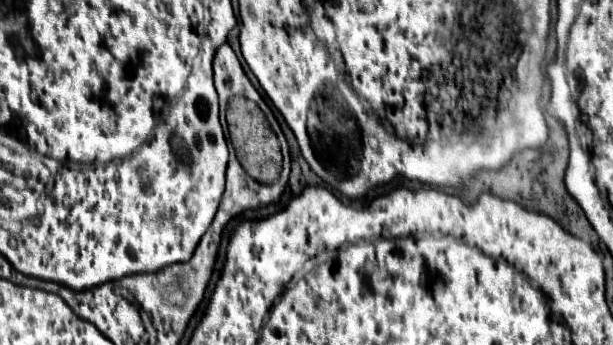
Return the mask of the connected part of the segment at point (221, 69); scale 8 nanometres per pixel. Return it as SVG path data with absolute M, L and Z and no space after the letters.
M224 43L214 59L214 85L220 95L222 109L226 109L230 97L246 97L256 101L260 107L266 107L260 93L254 89L250 79L246 77L236 53L228 43Z

